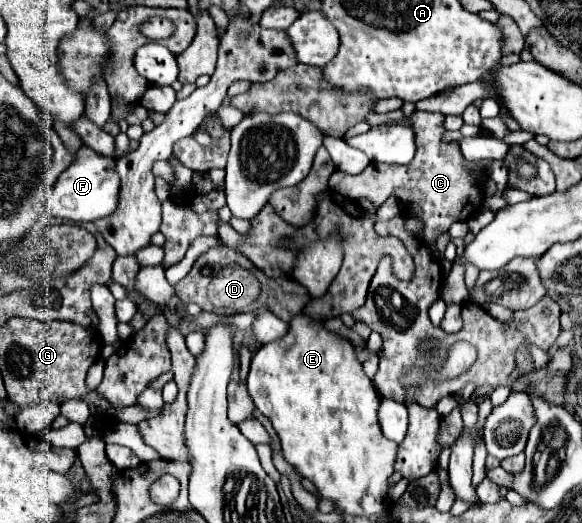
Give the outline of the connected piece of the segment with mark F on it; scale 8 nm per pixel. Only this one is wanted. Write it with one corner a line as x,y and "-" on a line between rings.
82,145
76,163
72,163
72,167
58,177
58,183
50,191
50,215
76,223
106,217
116,209
118,189
120,181
114,171
114,159
98,155
96,151
90,151
86,145

